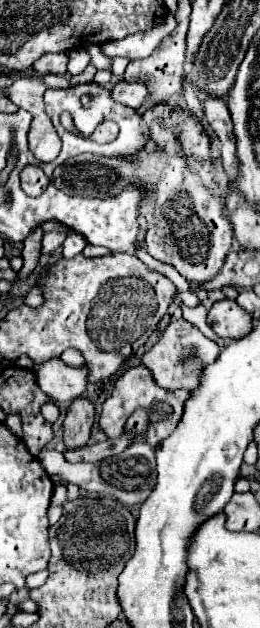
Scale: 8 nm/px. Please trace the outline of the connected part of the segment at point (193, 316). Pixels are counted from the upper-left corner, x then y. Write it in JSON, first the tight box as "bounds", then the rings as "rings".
{"bounds":[178,302,224,346],"rings":[[[178,302],[180,306],[182,306],[182,312],[184,312],[184,318],[188,320],[188,322],[192,322],[192,324],[196,324],[206,336],[214,336],[216,338],[216,342],[220,344],[220,346],[224,346],[224,340],[220,340],[216,334],[212,334],[212,330],[210,330],[210,326],[206,324],[206,308],[204,306],[198,306],[198,308],[188,308],[188,306],[184,306],[182,302]]]}

